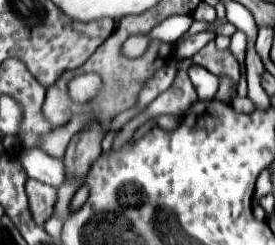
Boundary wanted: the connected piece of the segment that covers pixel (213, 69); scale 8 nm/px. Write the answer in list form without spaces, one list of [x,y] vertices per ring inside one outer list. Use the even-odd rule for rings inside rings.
[[[210,41],[206,47],[202,47],[202,51],[198,51],[192,57],[192,61],[206,67],[210,73],[214,73],[218,77],[228,77],[234,85],[238,85],[238,81],[240,81],[238,61],[234,59],[234,55],[230,51],[218,51],[214,41]]]

